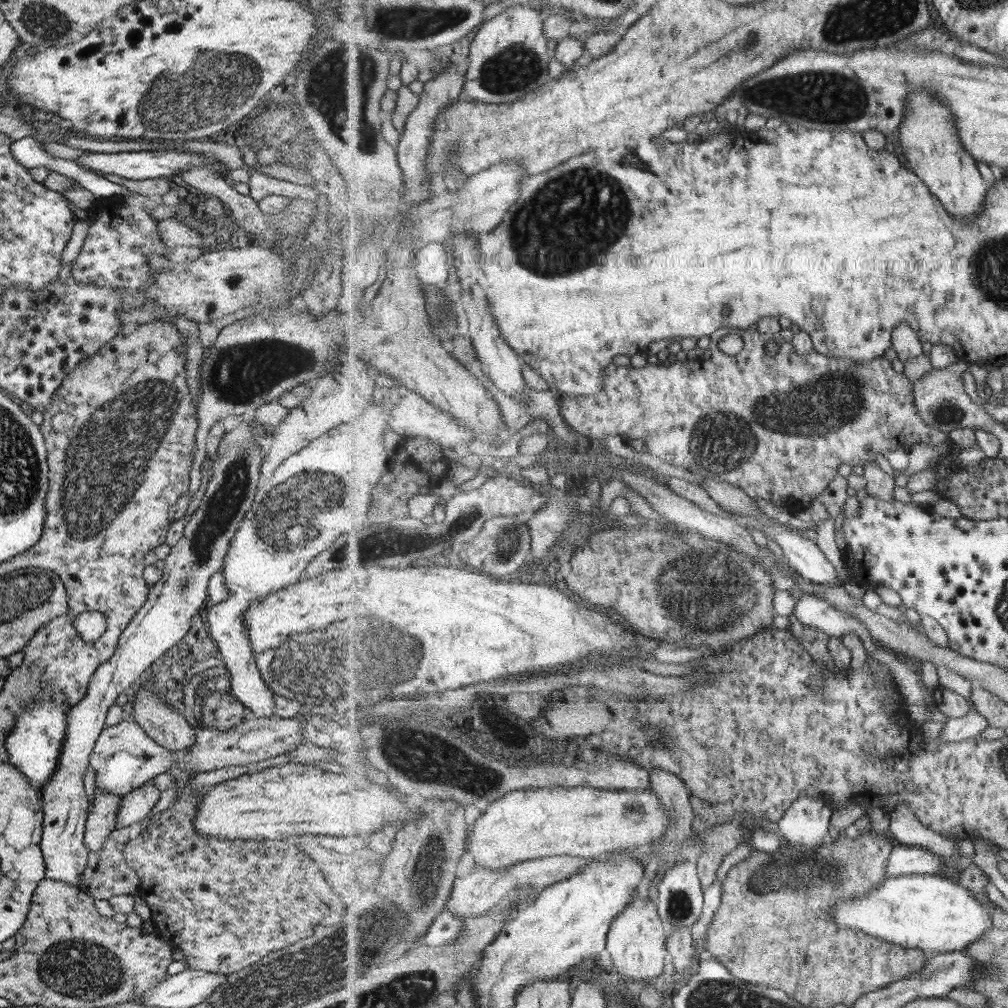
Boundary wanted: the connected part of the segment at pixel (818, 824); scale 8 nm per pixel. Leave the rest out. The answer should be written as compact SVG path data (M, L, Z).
M807 796L796 800L780 820L779 828L789 842L805 850L815 850L829 839L829 823L834 814L824 796Z

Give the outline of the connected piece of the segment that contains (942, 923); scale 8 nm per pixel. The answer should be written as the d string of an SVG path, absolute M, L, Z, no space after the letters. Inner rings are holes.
M913 874L891 877L877 890L871 890L865 896L843 900L831 914L839 926L863 930L871 937L901 947L918 947L929 958L939 953L965 951L971 944L987 936L986 932L995 924L993 915L983 907L983 902L950 875Z

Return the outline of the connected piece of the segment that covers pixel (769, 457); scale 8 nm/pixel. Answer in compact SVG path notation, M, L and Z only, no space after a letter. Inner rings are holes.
M719 328L711 334L711 355L707 360L693 360L691 362L673 363L671 368L661 368L659 364L634 368L633 366L617 366L611 363L604 373L605 388L601 393L595 395L577 395L577 396L560 396L561 414L566 425L585 436L594 443L606 437L621 436L626 441L630 439L643 439L645 446L650 454L658 456L673 466L684 467L692 473L701 475L703 478L715 479L733 484L747 493L752 499L765 499L771 501L777 506L781 505L784 509L795 512L810 507L810 503L823 494L831 482L838 476L837 468L841 464L860 466L863 469L869 464L877 464L877 455L883 455L885 450L895 448L903 448L908 451L912 444L923 443L929 446L938 447L943 442L953 439L954 434L931 427L927 422L923 421L923 417L919 416L919 409L915 408L915 390L914 384L902 372L893 370L891 361L883 356L874 358L867 362L862 360L849 360L839 356L827 356L821 352L813 350L807 355L797 354L793 349L793 344L785 342L778 333L761 333L758 331L751 332L749 329L737 328ZM737 334L743 341L743 348L735 355L727 355L719 350L719 339L721 335ZM769 340L776 341L780 350L773 356L765 355L765 344Z

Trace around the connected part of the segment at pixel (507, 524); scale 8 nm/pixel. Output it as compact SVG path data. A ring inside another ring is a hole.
M515 516L497 517L488 520L480 534L469 544L455 550L455 556L461 556L470 568L491 575L493 578L504 579L509 574L520 572L524 563L532 553L532 535L530 523L523 523Z

